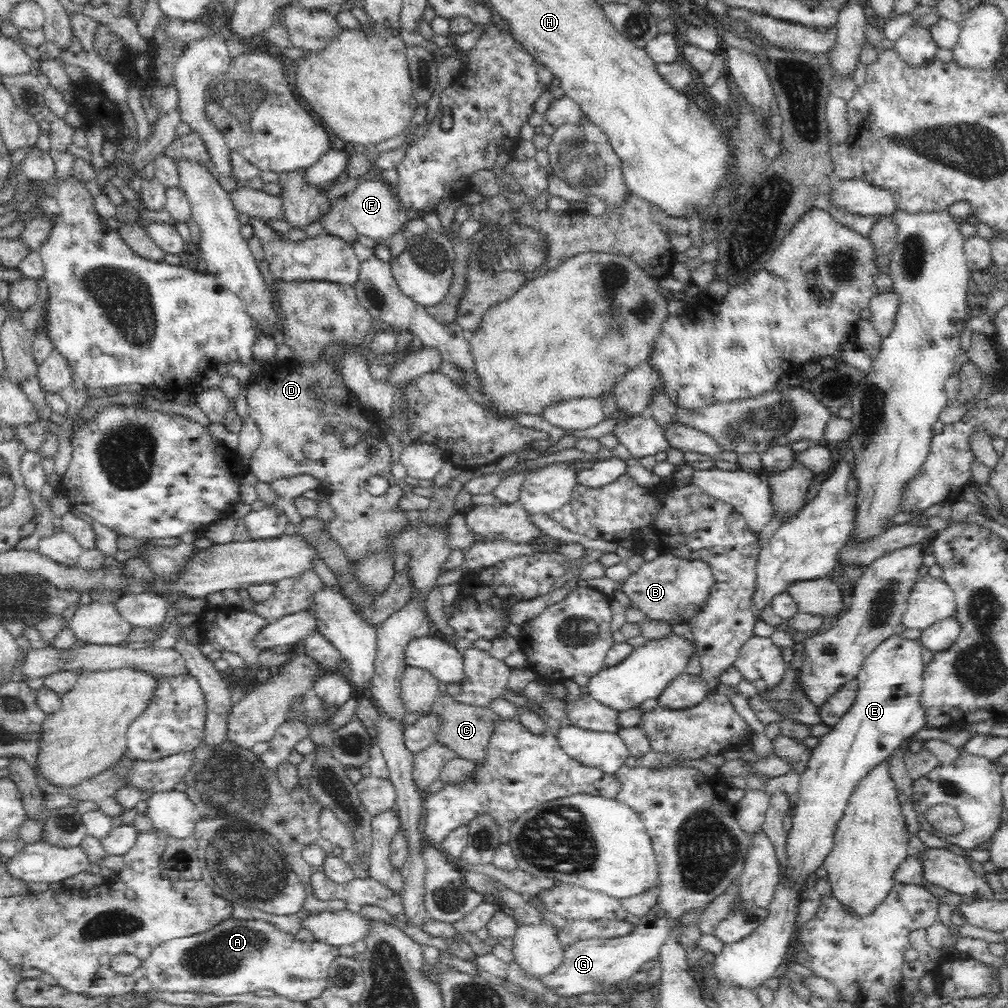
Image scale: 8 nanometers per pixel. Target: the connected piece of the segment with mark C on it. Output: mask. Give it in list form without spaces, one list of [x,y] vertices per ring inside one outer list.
[[[438,692],[432,706],[421,715],[424,714],[433,715],[439,720],[439,727],[435,730],[435,739],[440,744],[450,747],[455,752],[455,756],[461,756],[472,762],[483,759],[495,720],[498,718],[498,715],[488,706],[462,704],[448,693]]]

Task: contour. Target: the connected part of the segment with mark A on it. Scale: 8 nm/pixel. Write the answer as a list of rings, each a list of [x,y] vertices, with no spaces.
[[[224,920],[202,934],[172,939],[154,948],[145,963],[146,976],[152,988],[161,992],[201,992],[230,996],[244,994],[258,989],[271,989],[275,994],[301,1003],[320,998],[329,988],[330,966],[341,956],[339,947],[314,941],[313,944],[295,942],[292,934],[281,932],[263,920]]]

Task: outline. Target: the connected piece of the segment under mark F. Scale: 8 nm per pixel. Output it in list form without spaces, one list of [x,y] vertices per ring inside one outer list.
[[[384,181],[358,183],[346,201],[350,222],[358,234],[380,242],[390,240],[400,230],[403,213]]]

